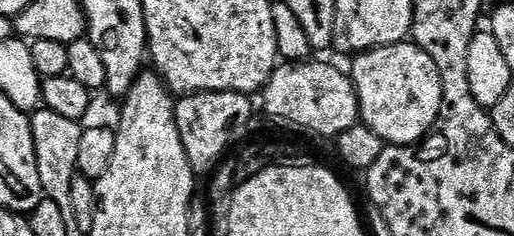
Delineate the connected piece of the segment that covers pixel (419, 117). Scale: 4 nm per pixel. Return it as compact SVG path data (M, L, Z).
M383 43L377 49L367 49L365 53L359 53L348 69L348 76L354 87L354 94L358 99L358 115L361 124L371 129L383 143L391 145L413 146L427 136L426 124L430 117L426 114L426 104L430 101L430 92L434 85L430 82L430 66L426 54L413 43L406 45L390 45Z

